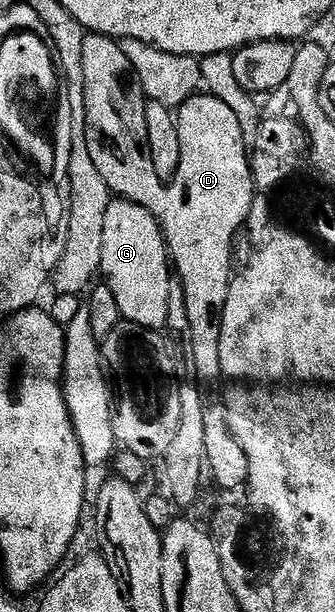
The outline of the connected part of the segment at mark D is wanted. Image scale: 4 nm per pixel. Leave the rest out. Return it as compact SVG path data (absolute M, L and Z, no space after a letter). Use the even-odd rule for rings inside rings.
M88 32L81 47L81 67L85 79L89 155L93 155L93 164L97 171L101 171L101 179L105 179L116 198L130 198L137 204L144 205L157 219L163 237L167 240L167 251L173 262L174 272L181 279L185 291L185 308L189 310L189 331L193 335L193 363L197 367L197 378L203 383L215 380L218 382L221 377L221 323L233 276L231 244L235 241L235 232L246 226L251 204L257 196L252 177L252 158L249 156L249 145L242 137L241 126L237 123L232 108L221 99L212 95L190 97L177 110L181 163L175 176L163 184L153 167L152 153L149 151L149 135L145 131L145 94L129 59L125 57L122 44L114 37ZM131 178L148 189L135 189L131 193Z

